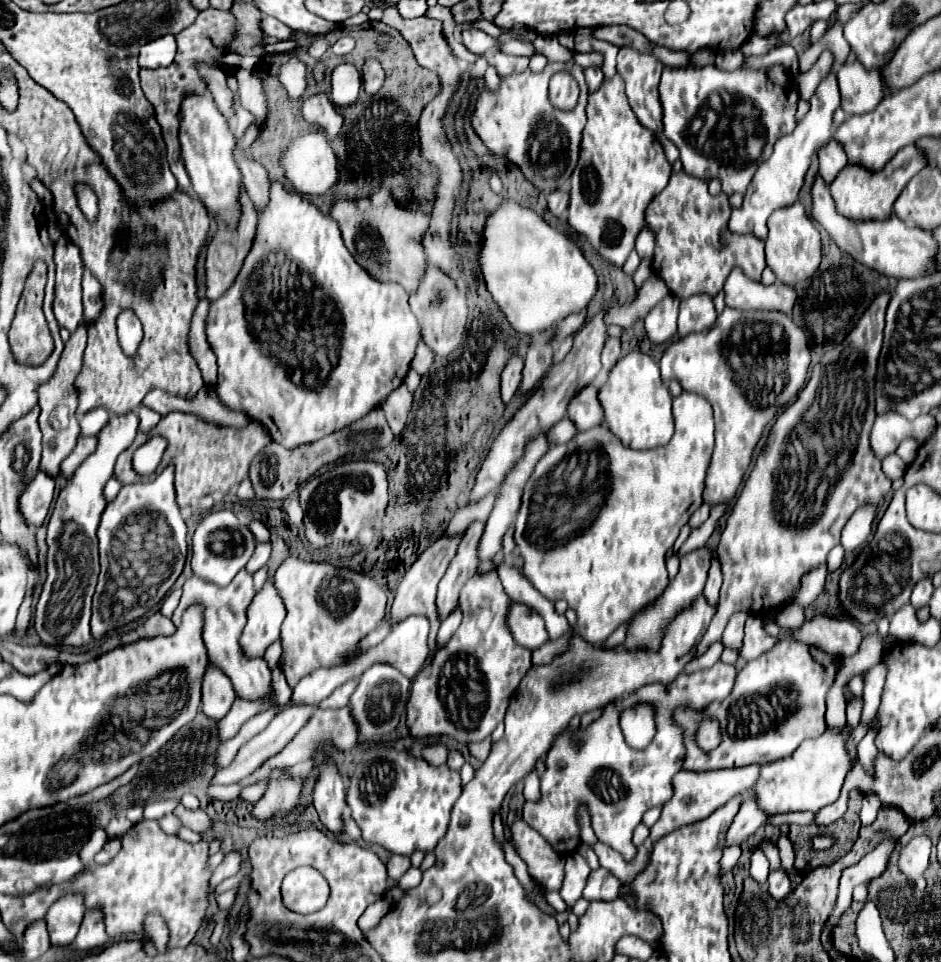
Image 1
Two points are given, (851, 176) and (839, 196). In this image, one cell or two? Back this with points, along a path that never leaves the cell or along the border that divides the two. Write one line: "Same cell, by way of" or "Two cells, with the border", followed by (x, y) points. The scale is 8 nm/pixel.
Same cell, by way of (849, 186)

